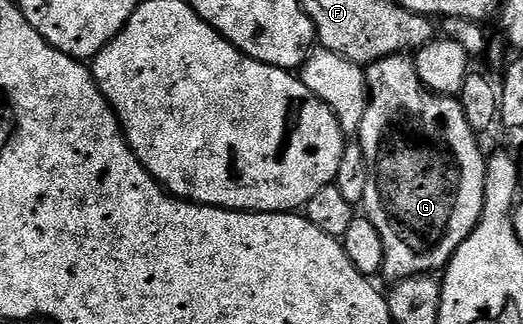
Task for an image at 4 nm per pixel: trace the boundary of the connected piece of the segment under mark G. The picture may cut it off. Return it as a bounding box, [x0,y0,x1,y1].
[359,54,487,284]

